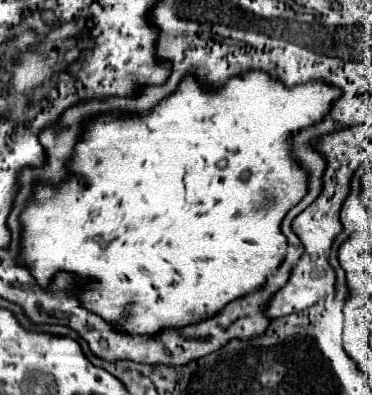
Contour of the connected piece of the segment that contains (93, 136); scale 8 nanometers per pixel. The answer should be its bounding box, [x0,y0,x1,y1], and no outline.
[19,71,341,335]

